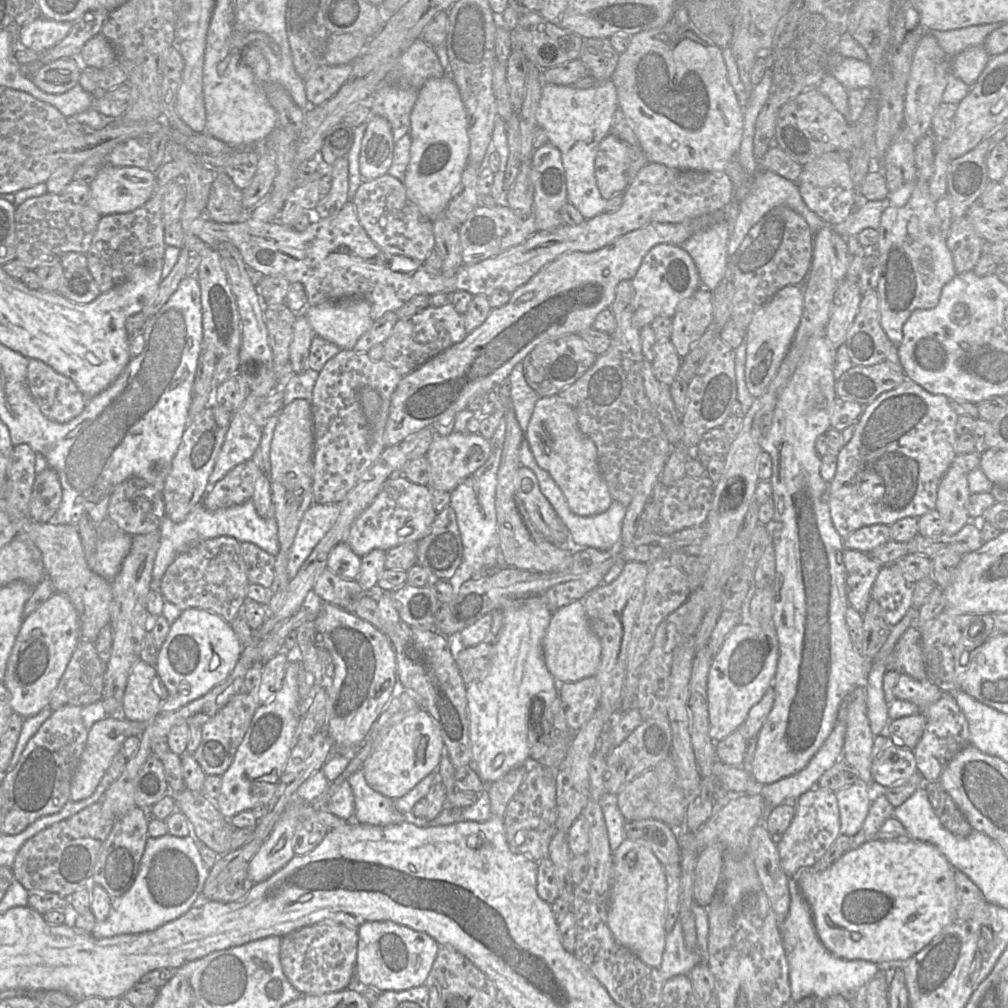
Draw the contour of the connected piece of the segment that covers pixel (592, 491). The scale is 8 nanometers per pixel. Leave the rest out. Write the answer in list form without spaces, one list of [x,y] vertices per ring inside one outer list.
[[[558,395],[540,397],[536,402],[527,441],[538,466],[550,474],[574,514],[593,516],[610,507],[613,499],[599,469],[596,445],[580,431],[574,410]]]

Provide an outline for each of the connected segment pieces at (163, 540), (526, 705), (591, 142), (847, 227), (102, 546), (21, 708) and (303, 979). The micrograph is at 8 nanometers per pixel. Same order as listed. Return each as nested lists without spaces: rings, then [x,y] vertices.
[[[251,499],[240,505],[221,508],[215,511],[207,510],[202,503],[199,503],[189,512],[185,520],[181,523],[174,523],[167,516],[164,516],[158,531],[160,534],[160,545],[152,570],[153,588],[159,587],[159,583],[167,568],[180,553],[208,539],[217,538],[219,536],[231,536],[240,543],[253,543],[274,557],[279,552],[278,525],[275,517],[261,518]]]
[[[506,608],[503,623],[493,643],[490,669],[485,677],[467,686],[466,699],[469,721],[472,762],[469,766],[487,786],[498,781],[509,771],[529,763],[528,727],[533,699],[539,692],[558,692],[559,683],[546,667],[542,640],[550,624],[552,612],[542,608]]]
[[[611,79],[599,87],[588,89],[549,83],[544,84],[542,87],[542,96],[536,111],[536,120],[538,126],[546,131],[548,143],[558,148],[561,152],[566,176],[568,202],[571,203],[585,219],[592,219],[605,211],[607,200],[602,198],[597,187],[594,162],[600,142],[611,133],[614,115],[618,109],[617,89]]]
[[[888,199],[867,201],[861,208],[854,209],[845,221],[830,226],[845,239],[848,236],[858,236],[862,230],[867,228],[877,230],[880,227],[882,214],[890,204]]]
[[[120,532],[112,537],[98,537],[96,552],[86,559],[89,568],[106,580],[119,573],[124,558],[130,551],[132,536]]]
[[[55,592],[38,609],[24,618],[3,680],[10,693],[13,712],[28,718],[49,707],[51,696],[80,640],[78,613],[68,597],[59,592]]]
[[[322,922],[281,937],[279,956],[282,970],[300,994],[322,995],[350,987],[355,980],[357,929],[336,922]]]

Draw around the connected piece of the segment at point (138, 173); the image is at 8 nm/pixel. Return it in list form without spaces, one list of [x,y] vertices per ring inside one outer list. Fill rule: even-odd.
[[[106,163],[89,185],[91,198],[87,204],[101,216],[128,213],[143,206],[151,198],[156,185],[156,174],[138,167],[116,167]]]

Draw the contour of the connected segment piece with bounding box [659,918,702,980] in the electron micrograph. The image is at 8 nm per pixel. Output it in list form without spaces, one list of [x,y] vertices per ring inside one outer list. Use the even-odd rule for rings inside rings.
[[[677,920],[673,929],[666,934],[665,949],[659,971],[665,980],[690,971],[702,962],[698,949],[686,947],[682,922]]]

